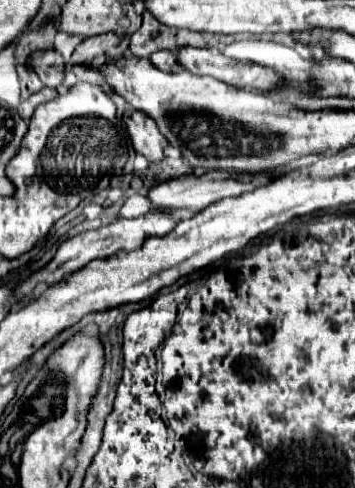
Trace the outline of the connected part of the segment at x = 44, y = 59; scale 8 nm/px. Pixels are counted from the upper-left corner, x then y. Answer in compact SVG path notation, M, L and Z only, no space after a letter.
M36 50L30 56L28 68L32 68L40 76L44 86L58 88L64 80L66 62L58 50Z

